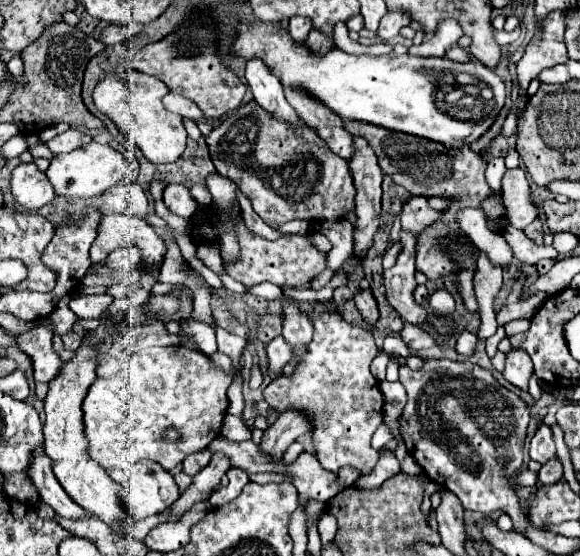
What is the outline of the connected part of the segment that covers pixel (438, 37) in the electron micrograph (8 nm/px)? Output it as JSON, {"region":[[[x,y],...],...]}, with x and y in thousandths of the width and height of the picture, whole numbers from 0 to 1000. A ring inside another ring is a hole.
{"region":[[[769,34],[755,45],[752,59],[745,63],[741,74],[731,74],[721,85],[707,85],[703,95],[707,99],[721,99],[721,103],[766,103],[766,95],[786,81],[790,67],[797,67],[797,52],[783,34]]]}

